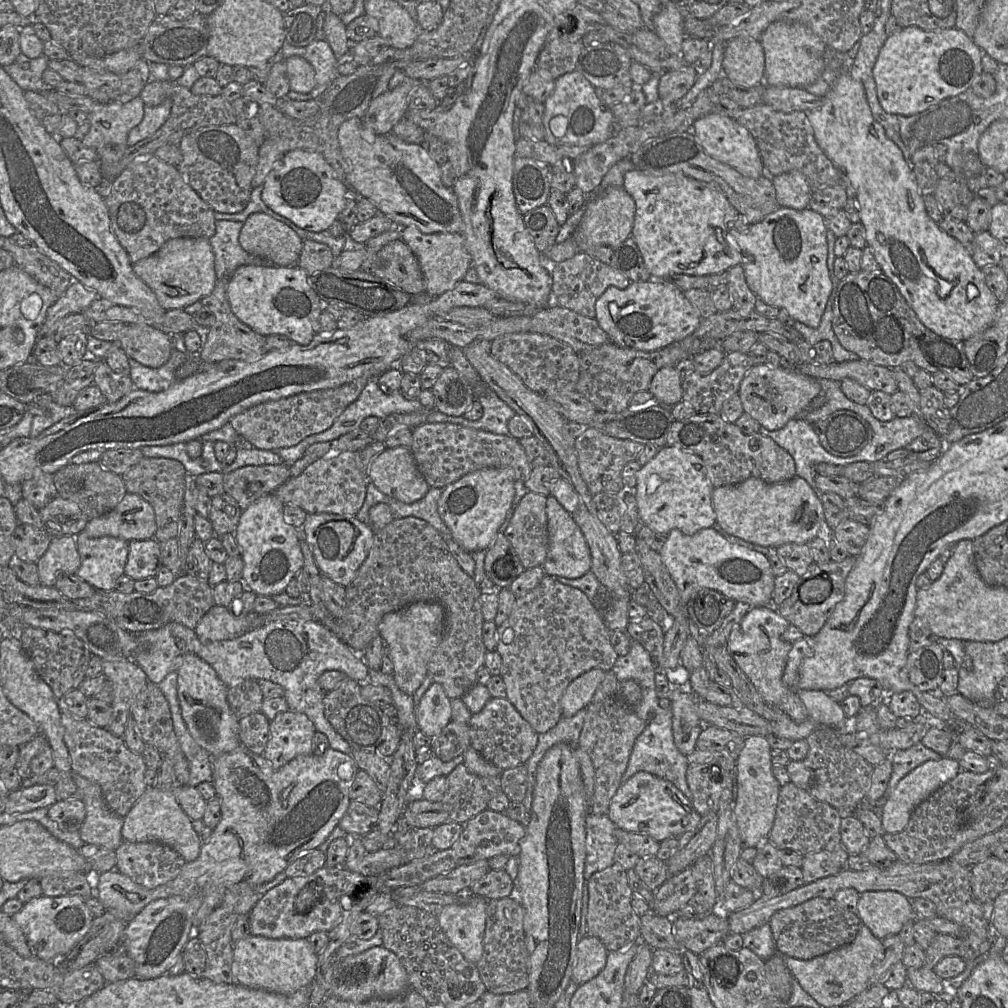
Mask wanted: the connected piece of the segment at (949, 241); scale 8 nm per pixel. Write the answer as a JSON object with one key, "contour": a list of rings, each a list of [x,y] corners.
{"contour":[[[841,71],[823,97],[822,104],[805,113],[817,144],[840,170],[841,184],[846,188],[847,197],[856,199],[867,246],[871,248],[881,271],[897,286],[922,324],[940,336],[960,341],[987,329],[997,313],[999,303],[995,295],[988,288],[982,270],[962,244],[941,230],[938,223],[927,215],[912,166],[873,118],[863,84],[848,71]]]}

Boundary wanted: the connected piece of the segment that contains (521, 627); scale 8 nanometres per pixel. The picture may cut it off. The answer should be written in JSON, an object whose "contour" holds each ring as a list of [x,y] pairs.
{"contour":[[[545,574],[540,583],[531,591],[523,596],[517,597],[513,609],[509,617],[496,629],[496,651],[500,654],[502,659],[501,677],[506,686],[507,699],[513,704],[521,716],[531,725],[531,727],[538,733],[545,733],[553,728],[562,716],[562,709],[560,700],[567,688],[567,686],[581,674],[598,668],[604,672],[612,669],[615,664],[618,654],[614,650],[610,642],[610,630],[603,621],[601,614],[588,599],[588,597],[578,588],[563,584],[554,579],[551,575]]]}

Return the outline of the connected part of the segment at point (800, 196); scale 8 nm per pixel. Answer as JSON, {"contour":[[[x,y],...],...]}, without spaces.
{"contour":[[[791,171],[773,176],[771,181],[780,207],[795,210],[808,208],[812,190],[801,172]]]}

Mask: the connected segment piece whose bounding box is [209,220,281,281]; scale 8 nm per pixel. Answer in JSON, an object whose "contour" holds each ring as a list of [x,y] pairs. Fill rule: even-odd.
{"contour":[[[218,220],[215,234],[209,238],[214,254],[214,267],[217,280],[229,278],[241,265],[281,267],[269,259],[246,252],[239,243],[242,222]]]}

